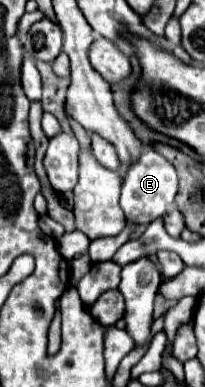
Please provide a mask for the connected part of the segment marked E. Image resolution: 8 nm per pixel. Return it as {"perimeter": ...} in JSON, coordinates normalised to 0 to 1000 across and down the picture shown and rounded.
{"perimeter":[[[698,372],[688,382],[688,403],[629,424],[600,475],[590,475],[590,537],[610,548],[620,574],[659,574],[659,579],[727,579],[756,563],[795,558],[834,532],[844,532],[844,512],[863,501],[863,439],[854,429],[834,429],[834,419],[785,403],[756,382]]]}

